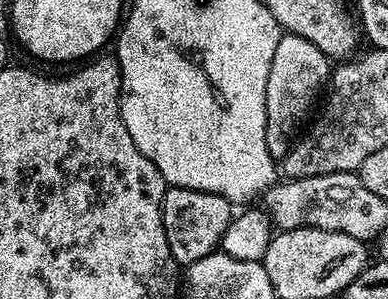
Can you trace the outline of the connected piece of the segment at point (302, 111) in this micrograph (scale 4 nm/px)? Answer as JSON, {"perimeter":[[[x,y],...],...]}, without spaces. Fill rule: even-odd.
{"perimeter":[[[289,32],[280,36],[277,52],[273,55],[273,64],[269,67],[269,83],[265,87],[265,147],[269,147],[271,157],[281,159],[291,150],[296,136],[295,128],[306,119],[315,100],[317,105],[321,90],[328,84],[332,68],[332,62],[320,49],[313,47],[309,39],[301,39],[301,35]]]}

